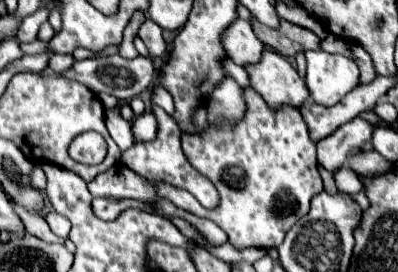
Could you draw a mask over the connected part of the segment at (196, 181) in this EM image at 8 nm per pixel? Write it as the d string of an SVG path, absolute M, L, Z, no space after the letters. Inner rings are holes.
M152 106L152 114L158 118L158 136L152 142L136 142L132 148L122 152L122 164L126 164L130 170L134 170L136 174L140 174L148 180L164 180L164 182L170 182L172 186L178 186L178 188L192 192L192 196L208 210L218 206L218 190L212 186L212 182L208 178L200 176L190 166L190 162L186 160L186 156L182 152L180 128L174 124L174 120L162 108Z

